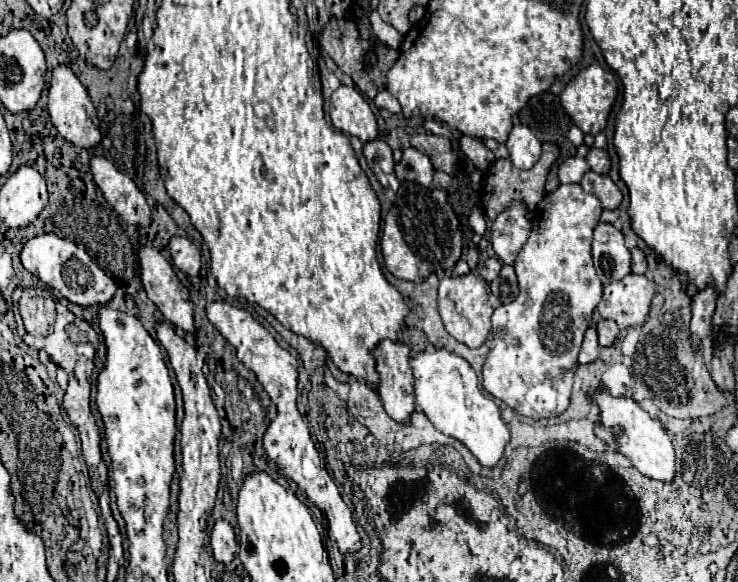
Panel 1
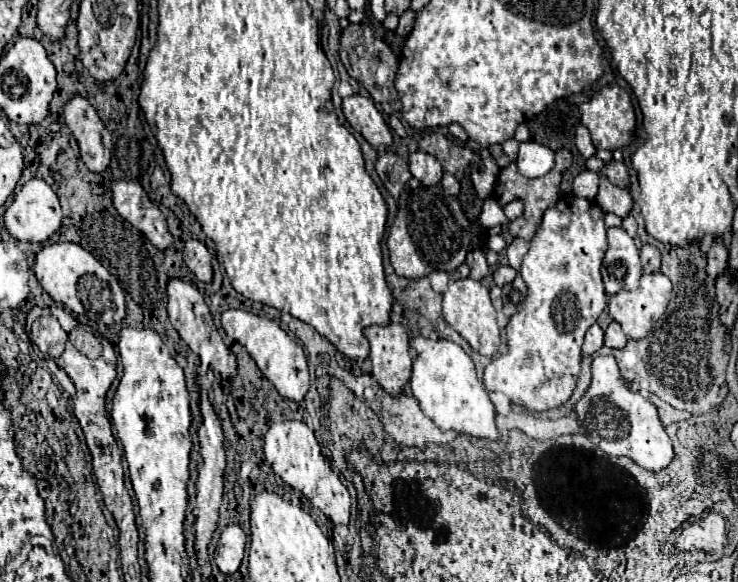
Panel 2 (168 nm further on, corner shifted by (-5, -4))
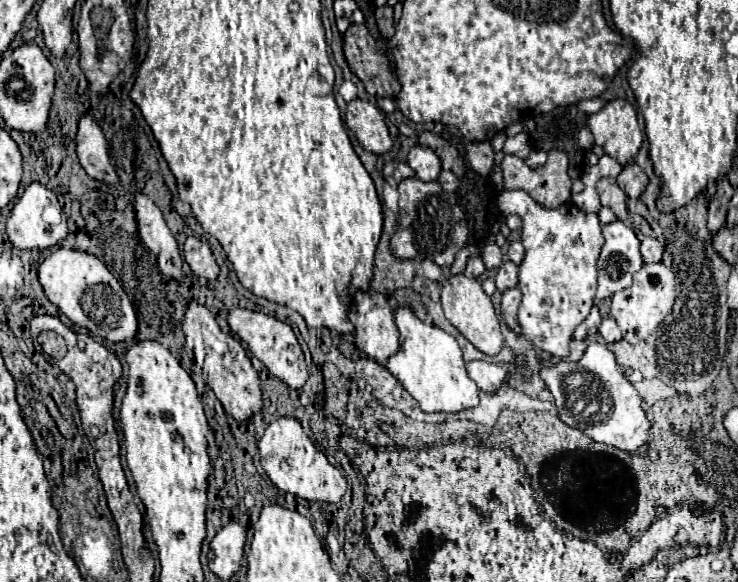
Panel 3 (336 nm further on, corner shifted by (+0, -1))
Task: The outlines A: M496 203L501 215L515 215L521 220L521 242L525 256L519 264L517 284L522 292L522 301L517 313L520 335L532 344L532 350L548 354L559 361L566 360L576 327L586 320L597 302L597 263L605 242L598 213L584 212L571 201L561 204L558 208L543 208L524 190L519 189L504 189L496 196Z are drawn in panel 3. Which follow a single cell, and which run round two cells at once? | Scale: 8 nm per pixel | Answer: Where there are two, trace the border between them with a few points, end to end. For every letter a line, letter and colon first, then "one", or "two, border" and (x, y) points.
A: one

